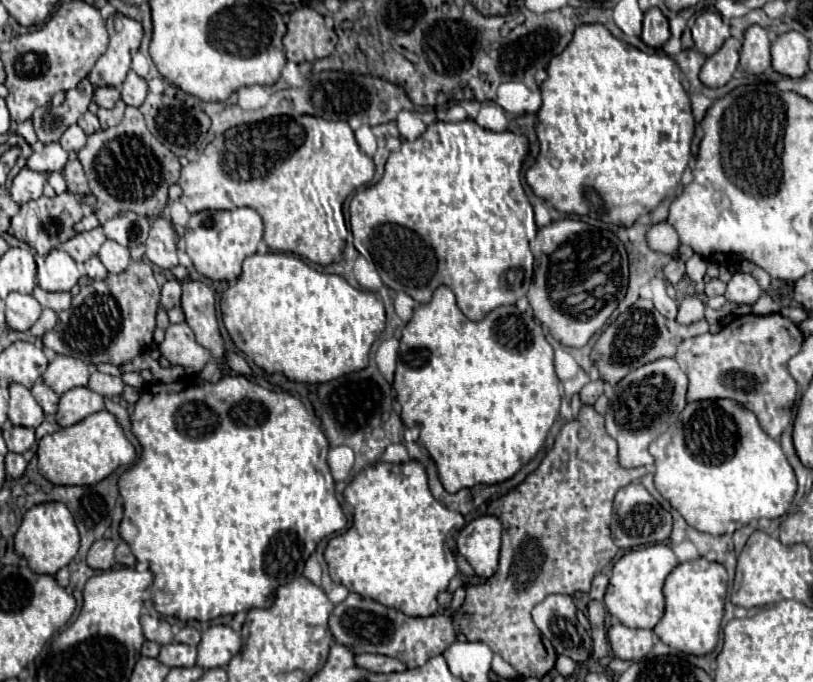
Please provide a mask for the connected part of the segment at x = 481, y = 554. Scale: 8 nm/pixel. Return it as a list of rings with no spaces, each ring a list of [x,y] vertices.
[[[491,515],[477,517],[459,531],[457,549],[479,577],[491,577],[497,569],[501,531],[501,521]]]

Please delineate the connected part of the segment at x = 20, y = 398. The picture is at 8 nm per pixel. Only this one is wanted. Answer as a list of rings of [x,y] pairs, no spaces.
[[[19,383],[9,385],[9,421],[13,425],[21,425],[21,427],[39,427],[45,419],[43,409],[39,407],[39,403],[33,399],[31,391]]]

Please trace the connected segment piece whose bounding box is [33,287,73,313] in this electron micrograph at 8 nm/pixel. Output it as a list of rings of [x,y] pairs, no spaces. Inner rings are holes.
[[[35,287],[33,297],[41,303],[41,307],[49,307],[49,309],[53,309],[53,311],[57,311],[57,313],[69,309],[71,299],[73,299],[71,293],[47,293],[47,291],[43,291],[41,287]]]

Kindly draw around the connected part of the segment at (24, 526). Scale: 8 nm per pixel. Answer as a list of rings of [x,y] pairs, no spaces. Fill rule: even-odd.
[[[41,503],[31,507],[15,535],[15,551],[29,561],[35,573],[55,575],[61,567],[69,565],[79,551],[79,531],[65,503]]]

